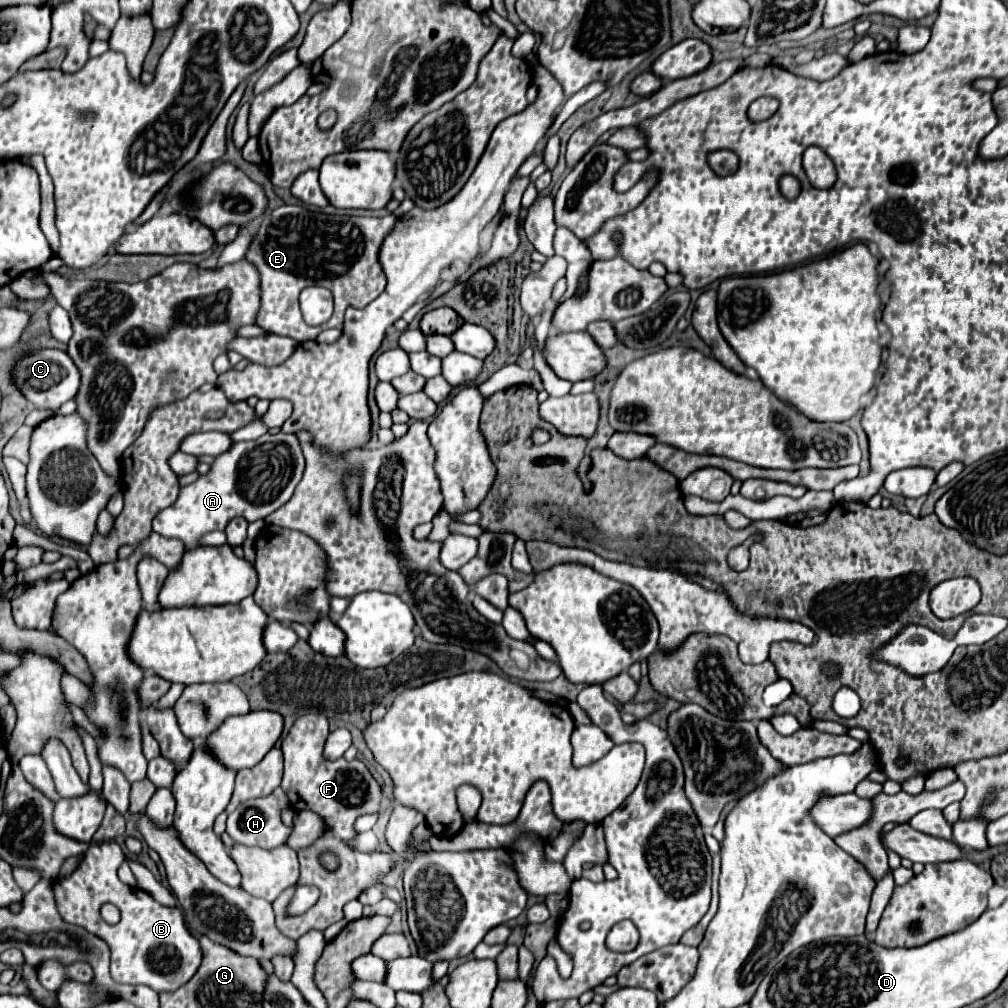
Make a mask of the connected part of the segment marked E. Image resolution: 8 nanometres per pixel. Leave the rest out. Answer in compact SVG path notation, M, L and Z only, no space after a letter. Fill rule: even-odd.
M281 205L265 213L245 253L245 259L249 259L261 275L261 307L255 325L265 333L291 337L299 343L315 339L325 329L341 327L347 307L363 309L383 293L387 281L369 279L369 275L383 273L377 253L395 221L397 217L391 213L385 217L321 215L307 211L303 205ZM311 285L321 285L333 291L335 297L335 311L323 327L311 327L301 319L299 293Z

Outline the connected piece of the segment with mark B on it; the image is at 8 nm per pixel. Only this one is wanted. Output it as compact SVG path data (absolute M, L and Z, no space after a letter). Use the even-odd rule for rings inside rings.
M115 841L91 843L83 853L77 869L69 877L53 879L53 895L61 917L87 929L103 939L111 949L111 967L135 967L135 983L149 985L157 993L175 991L185 985L201 965L199 941L187 931L185 917L179 907L165 907L149 893L127 887L117 877L115 863L123 863L125 855ZM113 903L121 911L121 921L110 925L101 917L101 907Z

